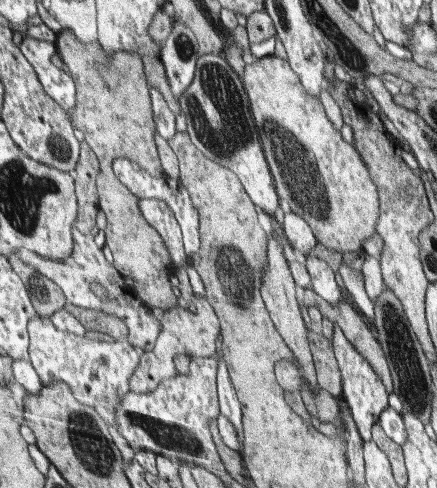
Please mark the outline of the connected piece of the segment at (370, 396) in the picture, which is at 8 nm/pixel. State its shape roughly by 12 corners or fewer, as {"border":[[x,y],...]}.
{"border":[[333,324],[341,396],[364,441],[388,408],[386,386]]}

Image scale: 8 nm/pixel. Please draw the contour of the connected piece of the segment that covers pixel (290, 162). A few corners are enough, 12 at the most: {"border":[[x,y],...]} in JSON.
{"border":[[287,60],[244,84],[280,200],[341,254],[379,189]]}

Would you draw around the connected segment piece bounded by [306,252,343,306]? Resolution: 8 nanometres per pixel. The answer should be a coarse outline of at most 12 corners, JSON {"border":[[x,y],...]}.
{"border":[[310,252],[306,268],[311,289],[332,306],[343,302],[327,261]]}

